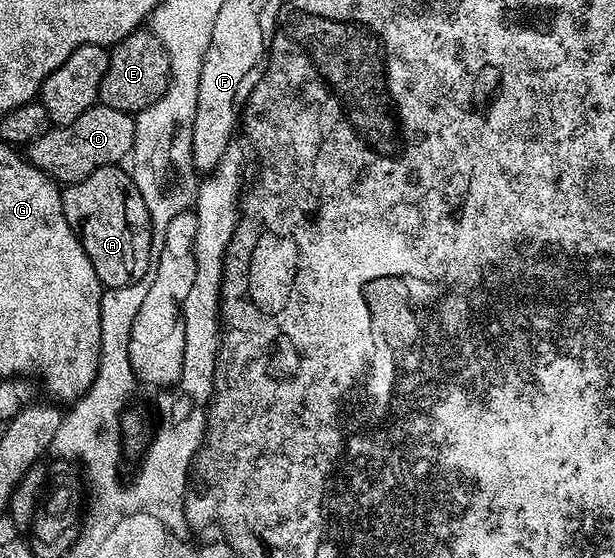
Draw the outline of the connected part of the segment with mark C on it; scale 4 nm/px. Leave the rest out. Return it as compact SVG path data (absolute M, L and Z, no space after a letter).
M97 105L86 109L86 113L72 123L49 126L36 140L27 144L26 158L57 183L71 185L90 177L94 169L123 164L131 156L135 143L135 118L127 111Z

